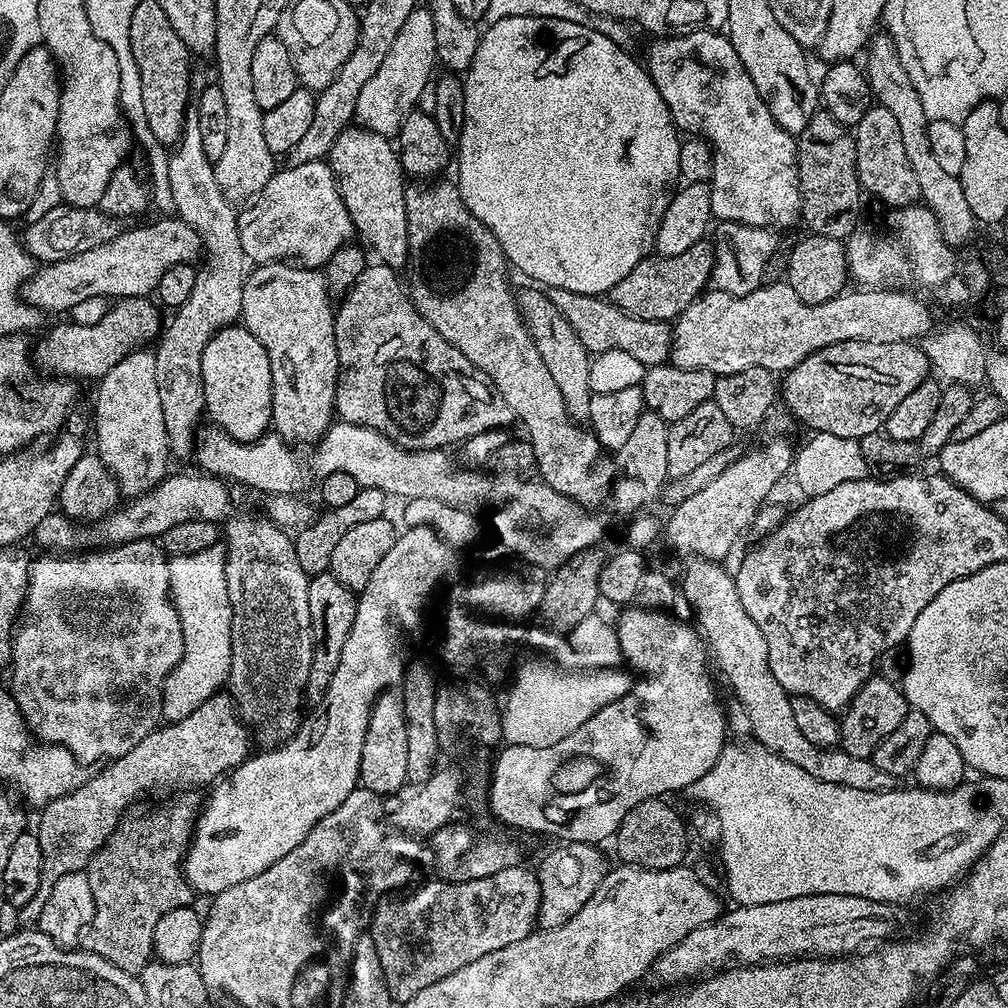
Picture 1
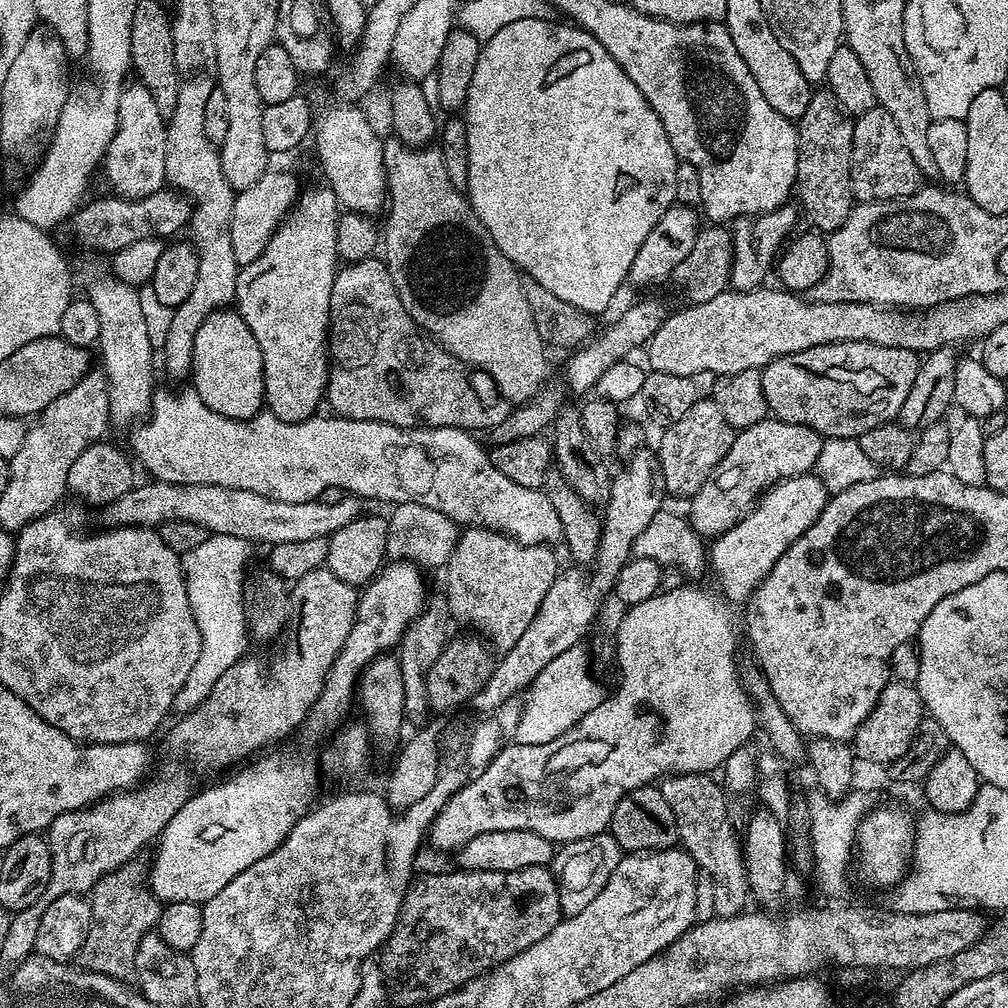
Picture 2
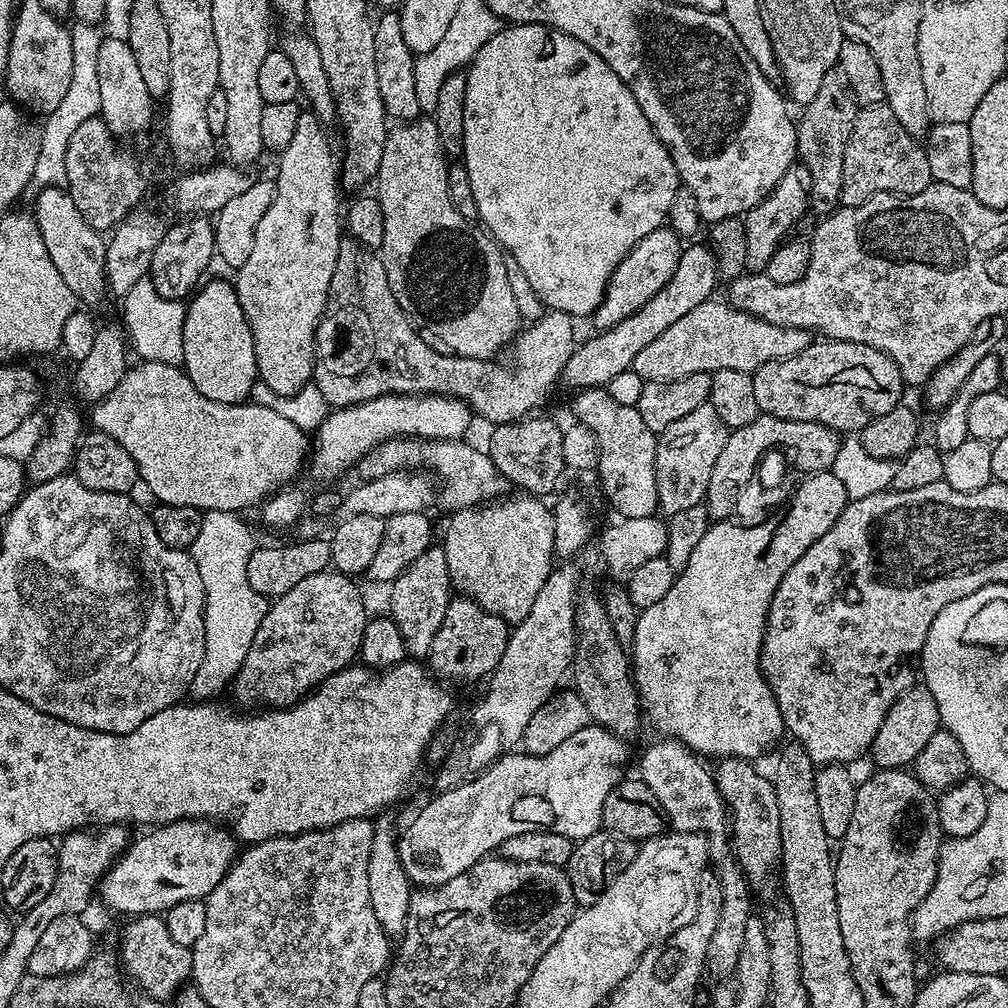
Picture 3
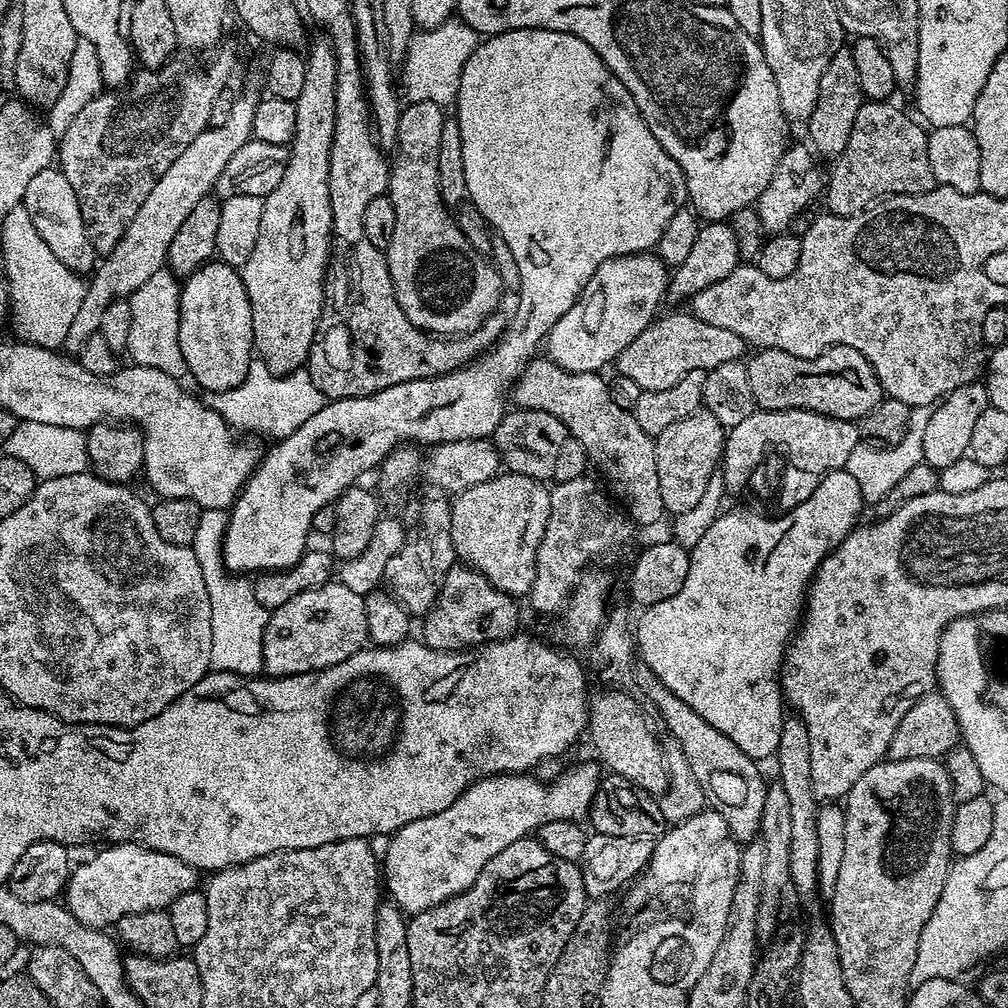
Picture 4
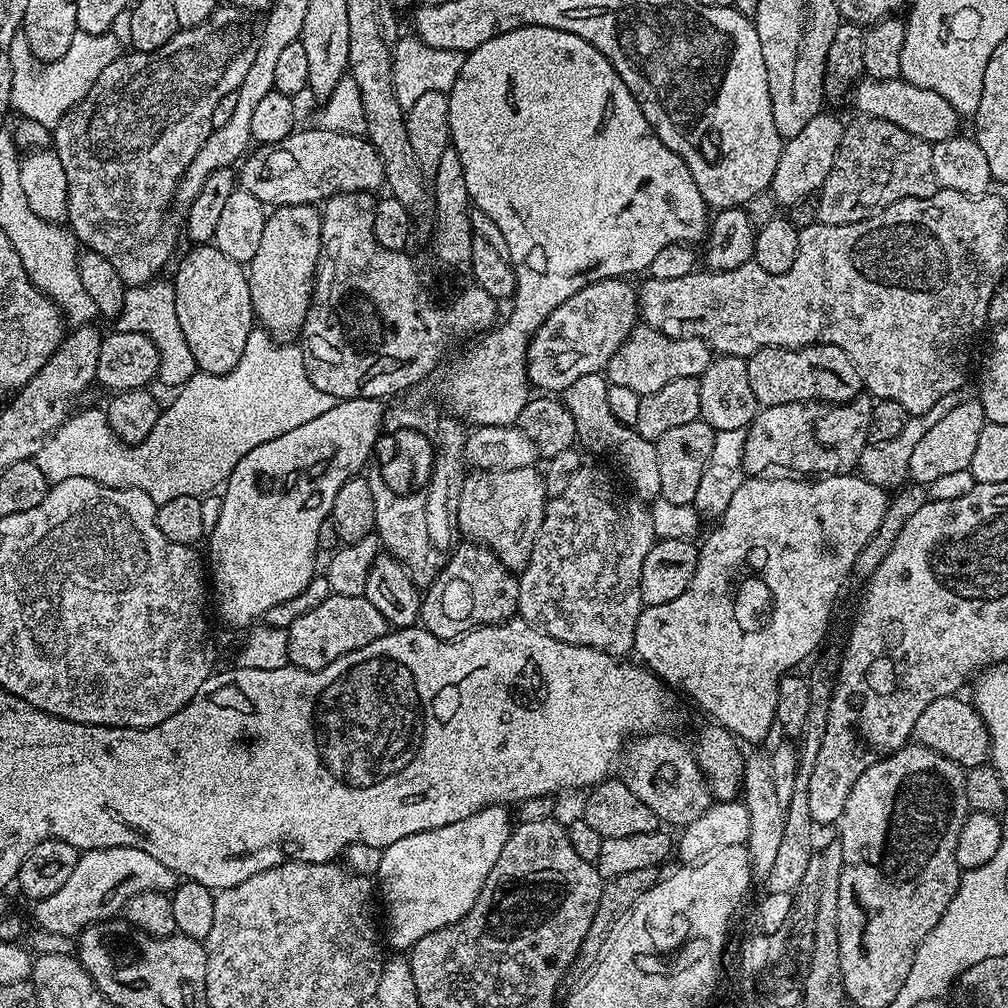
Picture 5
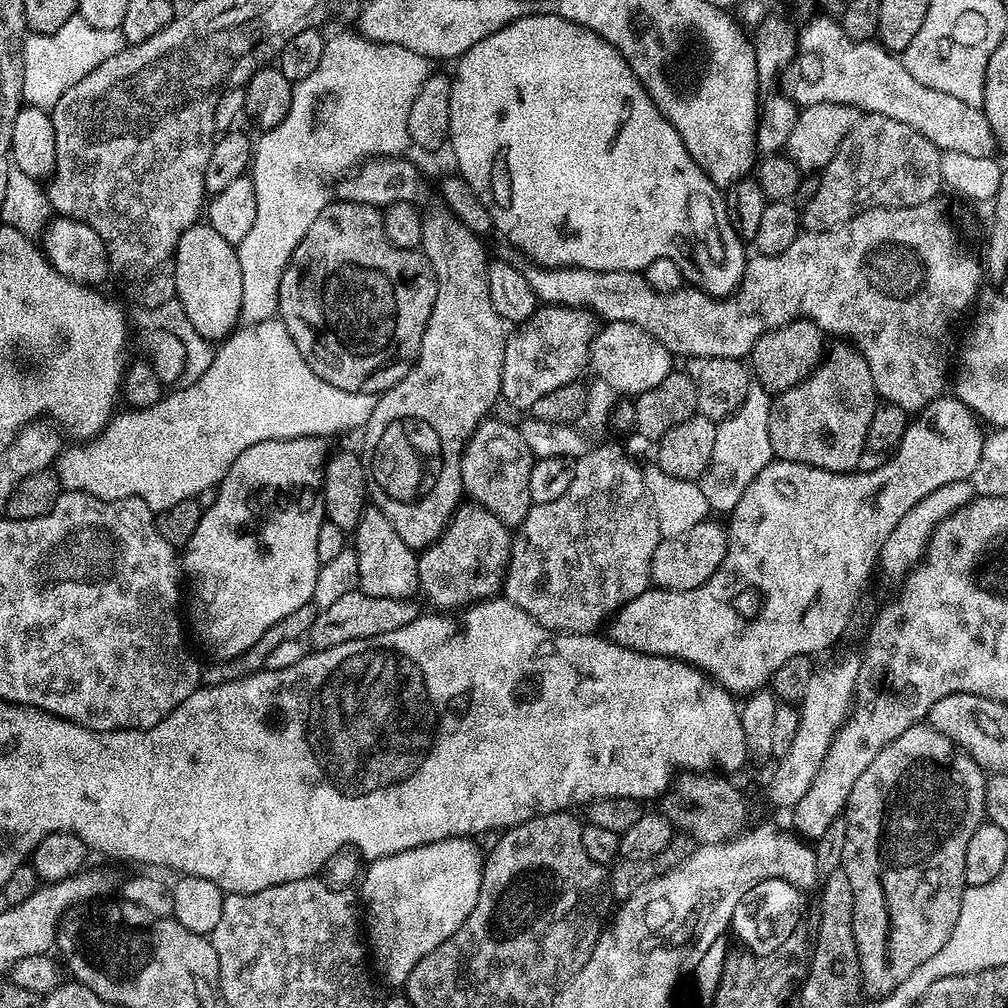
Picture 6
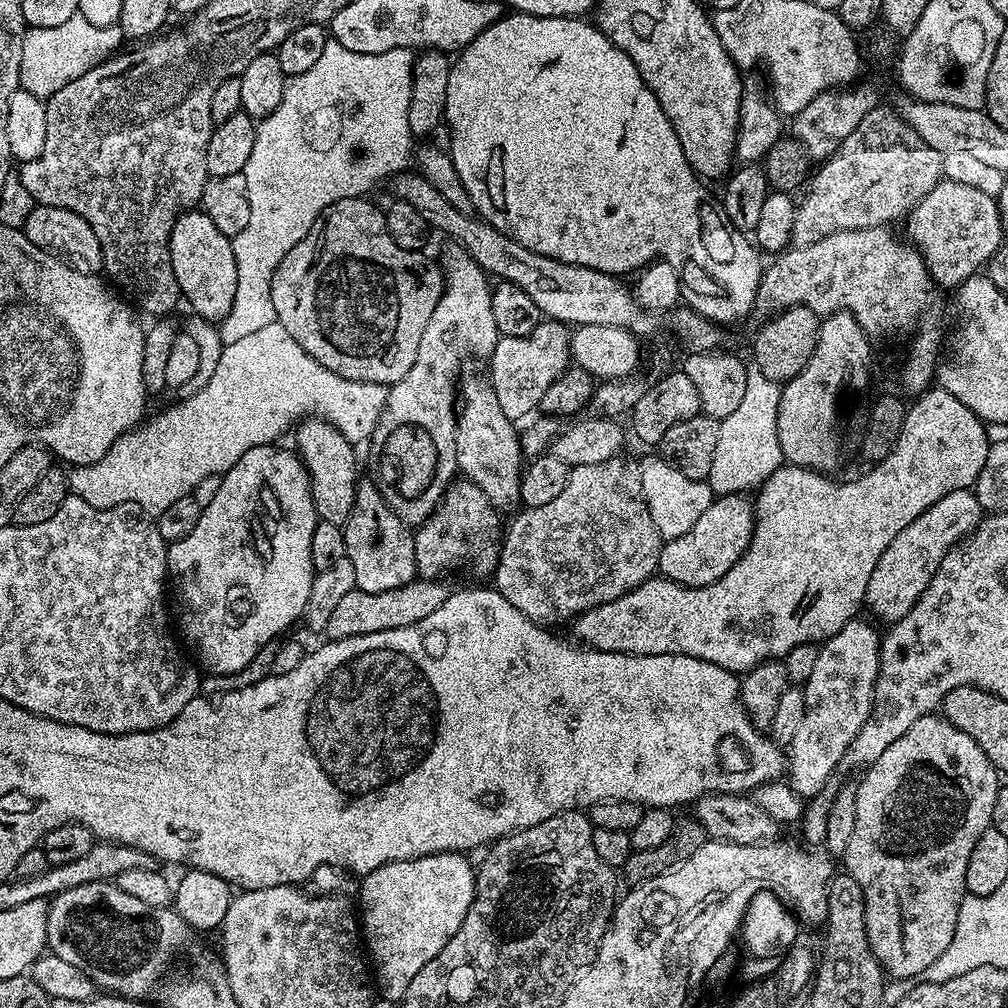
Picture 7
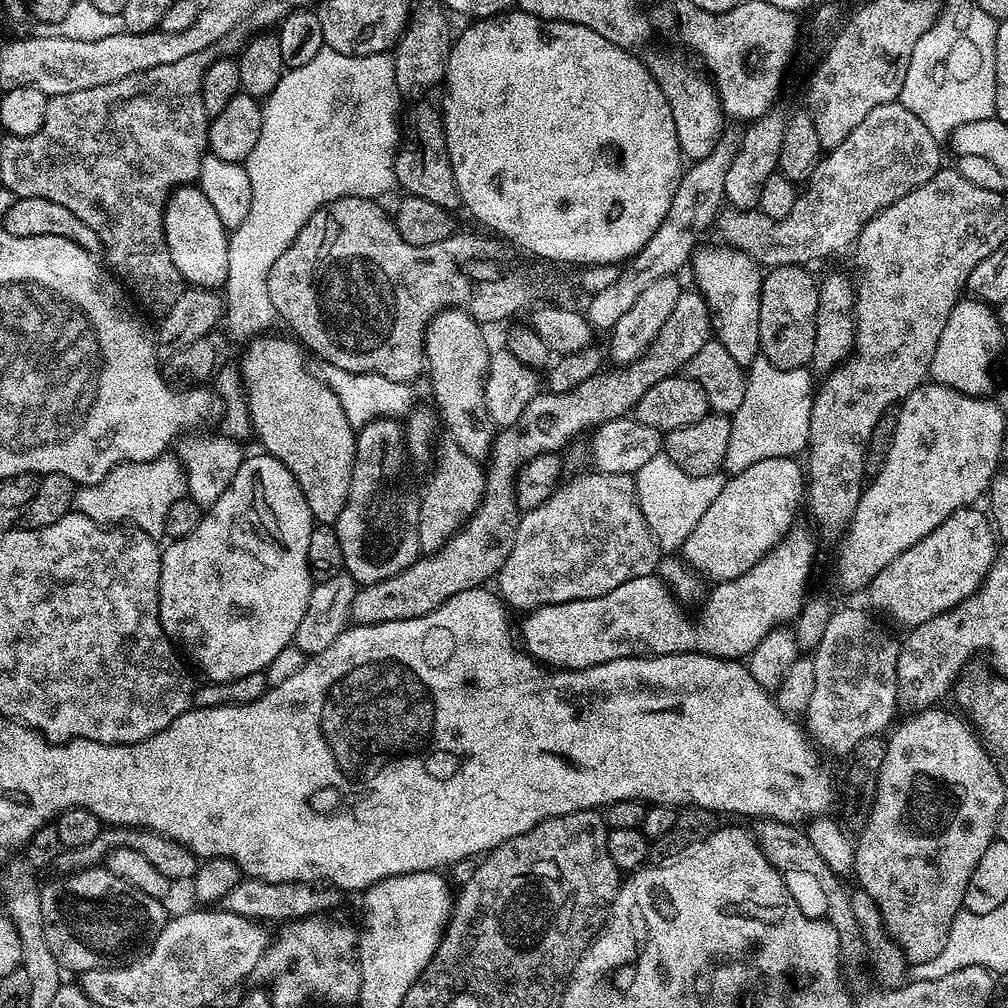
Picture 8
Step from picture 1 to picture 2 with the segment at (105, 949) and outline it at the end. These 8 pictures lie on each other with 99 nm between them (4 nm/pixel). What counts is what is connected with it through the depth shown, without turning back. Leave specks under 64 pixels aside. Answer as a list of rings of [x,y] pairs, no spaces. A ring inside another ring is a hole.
[[[133,862],[116,868],[92,887],[92,921],[86,942],[80,947],[79,967],[125,982],[135,977],[134,958],[138,954],[138,942],[142,942],[142,938],[146,938],[146,934],[157,927],[162,911],[161,901],[146,887],[145,865],[143,868],[139,863]]]

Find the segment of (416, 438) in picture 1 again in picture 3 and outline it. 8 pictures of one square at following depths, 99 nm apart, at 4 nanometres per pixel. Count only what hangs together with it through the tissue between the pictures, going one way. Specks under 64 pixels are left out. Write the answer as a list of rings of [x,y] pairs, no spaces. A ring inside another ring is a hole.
[[[344,238],[340,241],[334,278],[328,288],[328,305],[324,308],[324,318],[316,329],[314,383],[322,398],[326,398],[326,402],[333,409],[348,408],[352,404],[372,400],[375,396],[389,394],[452,396],[456,400],[464,401],[479,419],[481,416],[482,419],[489,420],[489,425],[509,424],[525,419],[541,409],[538,407],[547,402],[552,387],[561,383],[564,367],[578,340],[578,336],[572,333],[572,324],[574,317],[571,314],[551,310],[545,311],[536,323],[529,323],[526,332],[528,329],[530,335],[540,336],[540,357],[518,357],[516,372],[504,364],[496,364],[495,359],[466,358],[449,354],[439,347],[431,348],[427,344],[429,341],[417,331],[398,306],[379,255],[375,251],[366,250],[357,240]]]

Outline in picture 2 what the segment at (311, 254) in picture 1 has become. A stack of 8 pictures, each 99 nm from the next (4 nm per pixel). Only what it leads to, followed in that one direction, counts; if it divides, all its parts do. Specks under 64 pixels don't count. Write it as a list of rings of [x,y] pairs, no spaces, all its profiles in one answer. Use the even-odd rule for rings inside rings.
[[[269,170],[254,182],[254,186],[242,188],[236,192],[234,210],[230,218],[230,243],[234,246],[234,258],[237,264],[243,266],[254,262],[262,250],[266,250],[266,242],[270,242],[284,217],[292,210],[302,191],[299,184],[288,172]]]

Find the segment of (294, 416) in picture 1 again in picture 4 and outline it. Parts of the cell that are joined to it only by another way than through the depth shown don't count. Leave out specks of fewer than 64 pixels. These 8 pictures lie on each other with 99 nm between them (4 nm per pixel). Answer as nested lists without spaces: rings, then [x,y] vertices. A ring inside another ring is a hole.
[[[320,38],[310,44],[307,45],[308,52],[306,51],[306,78],[302,94],[298,94],[295,100],[296,129],[288,148],[286,174],[275,190],[264,197],[258,242],[254,242],[254,250],[250,250],[250,258],[242,269],[246,294],[250,298],[254,352],[276,376],[288,376],[291,372],[301,371],[307,365],[308,356],[317,343],[316,324],[318,328],[322,320],[326,273],[330,268],[330,249],[334,243],[328,175],[336,125],[334,90],[338,82],[338,66],[332,43],[327,38]]]

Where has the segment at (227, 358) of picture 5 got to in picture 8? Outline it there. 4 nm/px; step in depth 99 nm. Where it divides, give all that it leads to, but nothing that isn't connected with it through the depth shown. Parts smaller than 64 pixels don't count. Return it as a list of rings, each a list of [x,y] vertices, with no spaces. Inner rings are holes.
[[[185,186],[172,193],[164,208],[164,233],[170,258],[174,258],[174,266],[178,266],[184,281],[193,288],[223,289],[228,277],[230,232],[222,226],[214,206],[210,206],[198,186]]]

